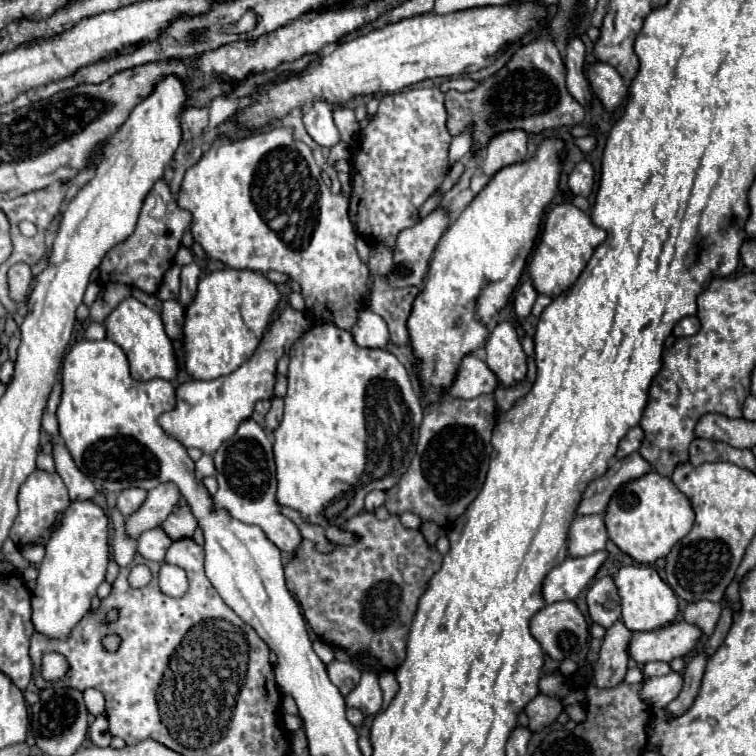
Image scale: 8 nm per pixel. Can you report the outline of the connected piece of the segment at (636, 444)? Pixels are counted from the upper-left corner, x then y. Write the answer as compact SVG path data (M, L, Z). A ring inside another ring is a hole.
M640 426L632 428L632 430L630 430L630 432L624 436L624 440L618 444L616 458L618 458L618 460L622 460L622 458L626 458L628 454L636 452L636 450L640 448L640 444L642 444L642 438L644 438L644 432L642 432L642 428L640 428Z

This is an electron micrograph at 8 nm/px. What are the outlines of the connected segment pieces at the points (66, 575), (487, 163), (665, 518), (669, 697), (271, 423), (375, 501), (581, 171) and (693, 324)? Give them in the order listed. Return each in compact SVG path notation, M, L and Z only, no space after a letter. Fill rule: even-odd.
M76 500L72 502L60 526L52 532L50 540L46 542L44 560L38 566L38 584L32 592L32 622L34 628L48 638L68 638L70 630L80 622L80 618L90 610L90 600L96 594L98 586L104 582L106 566L110 560L110 546L108 546L108 518L104 510L92 500Z
M522 130L500 132L486 146L482 172L486 176L494 176L500 168L514 162L522 162L524 158L526 158L526 132Z
M648 472L642 478L624 484L618 490L618 498L614 496L606 508L606 528L608 528L608 536L610 540L628 556L632 556L636 562L640 564L654 564L658 558L664 558L670 548L682 540L682 536L686 536L686 532L690 532L694 524L694 508L690 504L690 500L686 500L686 496L682 496L682 492L678 492L678 488L674 486L674 482L658 472Z
M670 672L670 674L660 676L660 678L646 678L640 696L650 706L664 708L680 694L682 684L684 684L684 678L678 672Z
M272 398L272 408L266 416L266 432L274 432L274 428L278 428L282 420L282 400L280 398Z
M374 490L366 496L366 510L374 512L376 508L380 508L384 504L384 492L382 490Z
M582 160L574 166L574 170L570 172L570 178L568 178L568 186L574 194L578 196L590 196L592 192L592 186L594 186L594 168L590 162Z
M688 316L688 318L682 318L676 326L674 326L674 336L676 338L682 338L682 336L694 336L696 332L700 330L700 320L696 316Z

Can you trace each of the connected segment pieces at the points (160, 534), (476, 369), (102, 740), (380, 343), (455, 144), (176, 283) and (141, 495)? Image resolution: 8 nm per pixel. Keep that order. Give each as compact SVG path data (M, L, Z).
M158 526L152 530L146 530L140 538L138 538L138 552L146 558L146 560L154 560L154 562L162 562L166 550L170 548L172 538Z
M466 356L460 364L458 376L450 386L450 394L456 398L476 398L486 392L494 392L498 386L498 378L494 372L476 356Z
M104 714L92 722L92 726L88 728L88 734L96 746L110 746L110 730L108 730L108 720Z
M368 308L360 312L360 320L354 324L350 332L354 334L356 344L364 348L386 348L390 340L386 322L378 314L370 312Z
M472 124L452 140L450 144L450 164L454 164L456 160L460 160L462 156L466 156L472 148Z
M174 264L174 266L166 272L166 276L164 276L164 280L162 280L162 284L160 284L158 292L156 292L156 298L158 298L158 300L178 298L178 290L180 290L180 266Z
M128 488L128 490L122 490L118 494L118 510L124 514L124 516L130 516L134 514L142 502L146 500L146 490L142 488Z

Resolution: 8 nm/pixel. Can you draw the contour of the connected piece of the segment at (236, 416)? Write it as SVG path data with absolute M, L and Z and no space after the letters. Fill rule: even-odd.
M286 306L278 318L268 326L260 346L254 356L244 362L236 372L228 376L220 376L216 380L190 380L178 386L178 400L172 412L160 416L160 426L174 438L178 438L186 448L198 448L204 454L214 454L224 440L234 436L238 424L250 418L256 400L272 398L272 390L276 384L276 366L282 354L290 350L290 346L312 328L312 318L306 312L294 310Z

